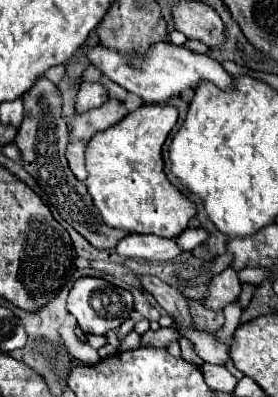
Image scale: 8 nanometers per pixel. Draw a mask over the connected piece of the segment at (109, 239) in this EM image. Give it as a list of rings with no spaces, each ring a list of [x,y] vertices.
[[[40,76],[34,86],[22,96],[24,100],[24,120],[18,128],[16,146],[22,152],[24,168],[36,178],[36,182],[42,186],[42,190],[52,196],[54,194],[54,208],[60,212],[60,216],[74,226],[94,248],[114,248],[122,238],[130,236],[128,230],[118,230],[112,226],[106,226],[102,222],[102,216],[98,214],[98,208],[94,206],[86,186],[70,174],[68,162],[64,158],[64,150],[70,142],[68,138],[68,122],[62,116],[62,96],[54,82],[50,82],[46,76]]]

